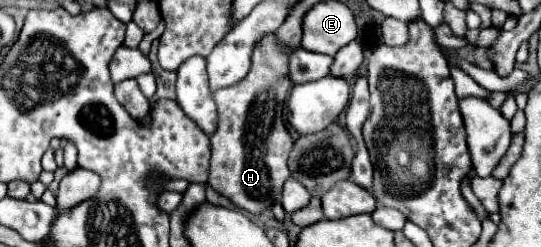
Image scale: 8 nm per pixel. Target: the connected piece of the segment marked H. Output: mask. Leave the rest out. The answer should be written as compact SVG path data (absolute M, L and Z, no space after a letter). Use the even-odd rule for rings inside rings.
M273 34L265 36L259 46L255 46L251 70L241 82L213 92L219 110L219 126L211 136L209 186L251 214L269 212L271 204L279 200L283 184L289 178L287 156L293 146L281 118L285 94L291 90L287 54L275 50L271 36Z

